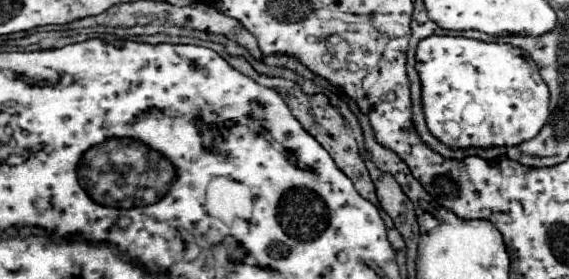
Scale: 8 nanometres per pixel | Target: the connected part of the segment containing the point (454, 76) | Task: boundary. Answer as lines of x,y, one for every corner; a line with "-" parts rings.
430,35
420,41
416,51
416,69
422,81
422,101
428,129
448,147
508,147
520,145
538,135
548,121
550,91
538,73
538,65
530,55
510,43
484,43
478,39

